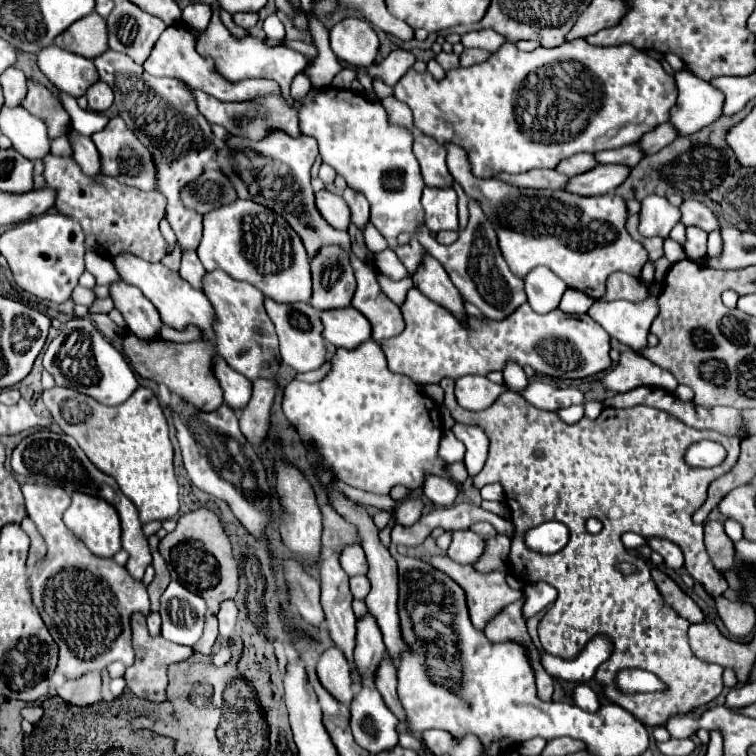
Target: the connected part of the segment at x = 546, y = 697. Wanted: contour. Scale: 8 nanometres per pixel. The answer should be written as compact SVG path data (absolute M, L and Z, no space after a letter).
M537 671L537 693L543 701L551 701L553 695L553 679L545 671Z

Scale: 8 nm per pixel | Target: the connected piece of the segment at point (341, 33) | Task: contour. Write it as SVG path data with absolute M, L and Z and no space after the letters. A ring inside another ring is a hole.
M345 17L329 31L333 53L357 67L373 65L379 49L379 39L373 27L365 19Z

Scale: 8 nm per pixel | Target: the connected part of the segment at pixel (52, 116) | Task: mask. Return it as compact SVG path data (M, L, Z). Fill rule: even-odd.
M27 81L29 91L25 95L25 99L21 101L21 105L31 111L35 117L41 117L47 123L49 129L49 137L55 139L59 135L65 135L67 131L67 123L71 123L67 111L63 109L63 105L51 95L51 91L35 81Z

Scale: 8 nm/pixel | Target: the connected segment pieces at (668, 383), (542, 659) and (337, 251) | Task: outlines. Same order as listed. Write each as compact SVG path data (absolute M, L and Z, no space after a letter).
M627 349L621 353L617 367L613 371L607 371L607 375L603 377L603 385L619 393L631 391L639 385L651 385L675 391L677 381L669 371L657 367L649 359L643 359L633 349Z
M595 635L583 647L583 651L579 651L577 657L565 661L561 657L553 657L545 651L539 651L539 663L551 677L565 681L585 681L595 675L597 667L603 663L603 659L611 655L611 651L613 651L613 641L605 635Z
M321 247L319 255L311 259L313 299L317 311L341 309L351 305L355 293L355 275L347 251L341 247Z

